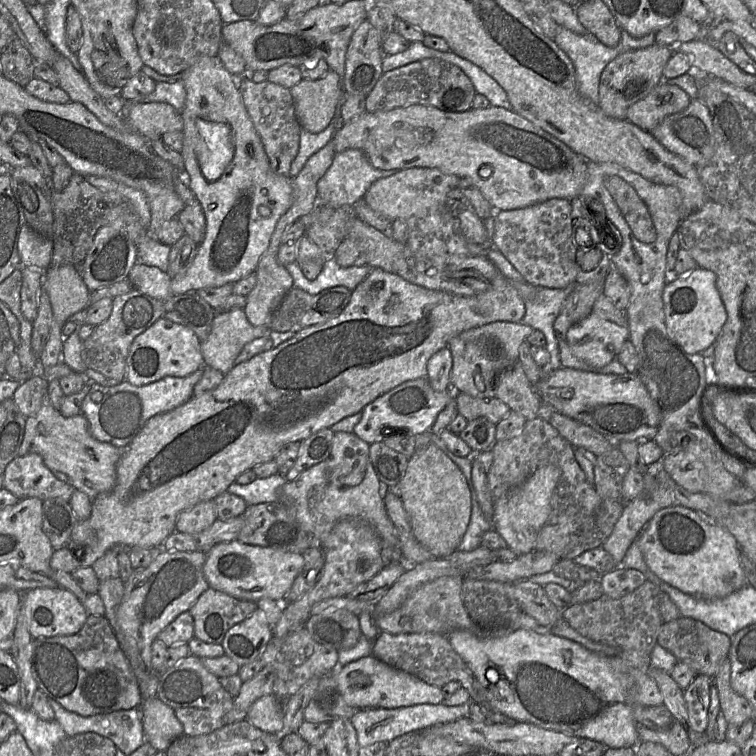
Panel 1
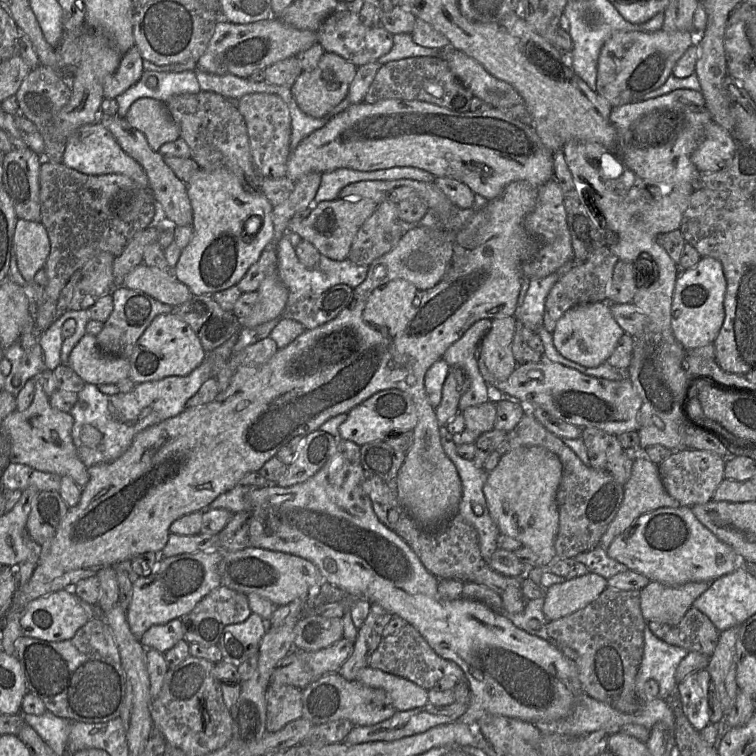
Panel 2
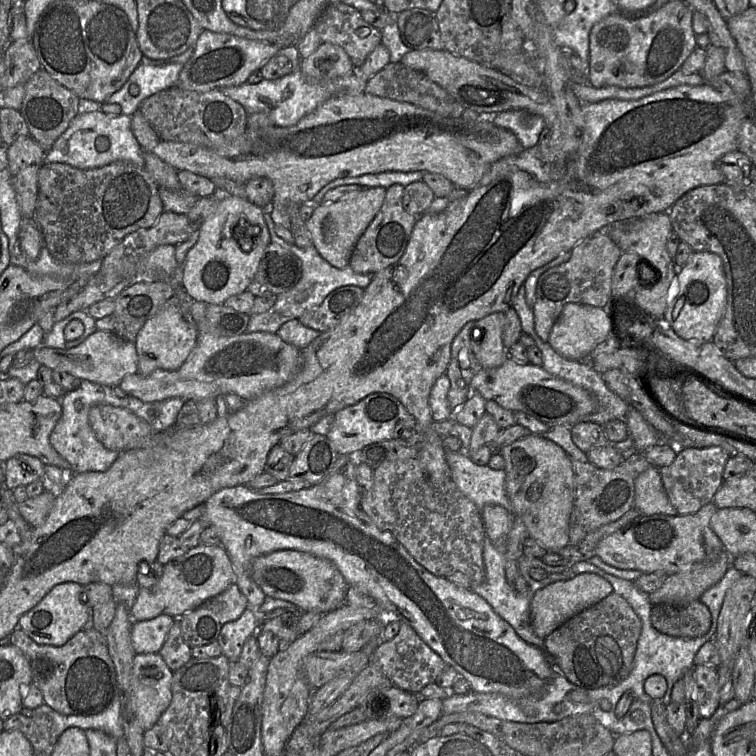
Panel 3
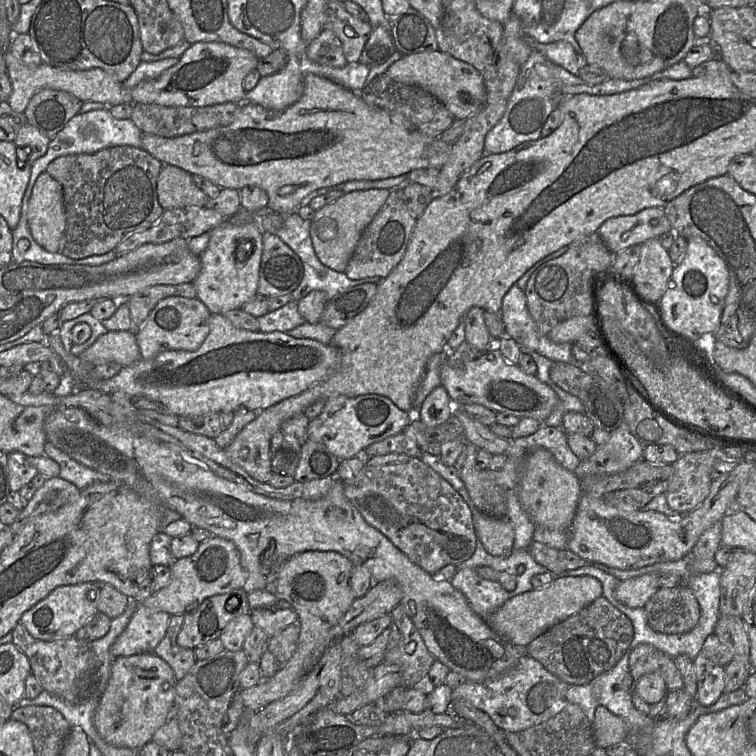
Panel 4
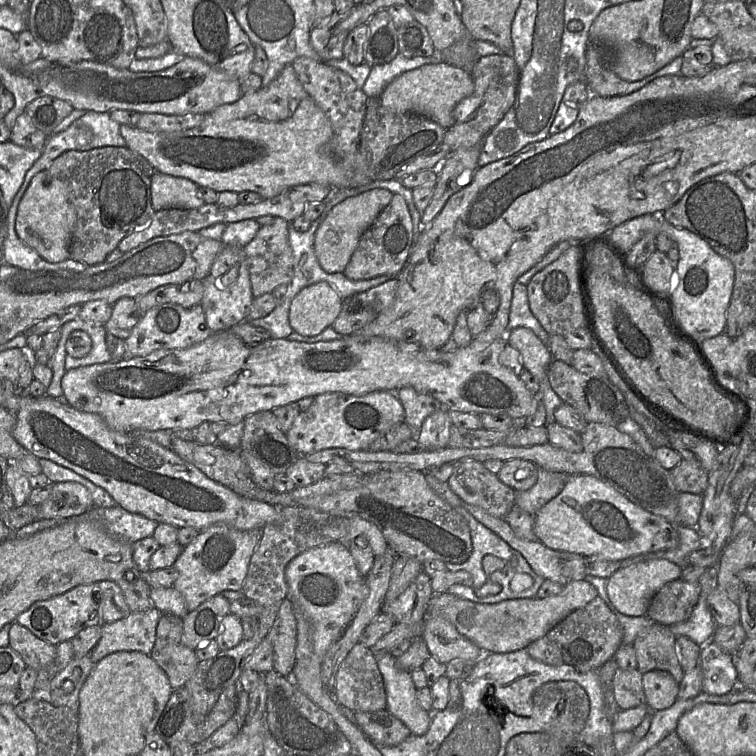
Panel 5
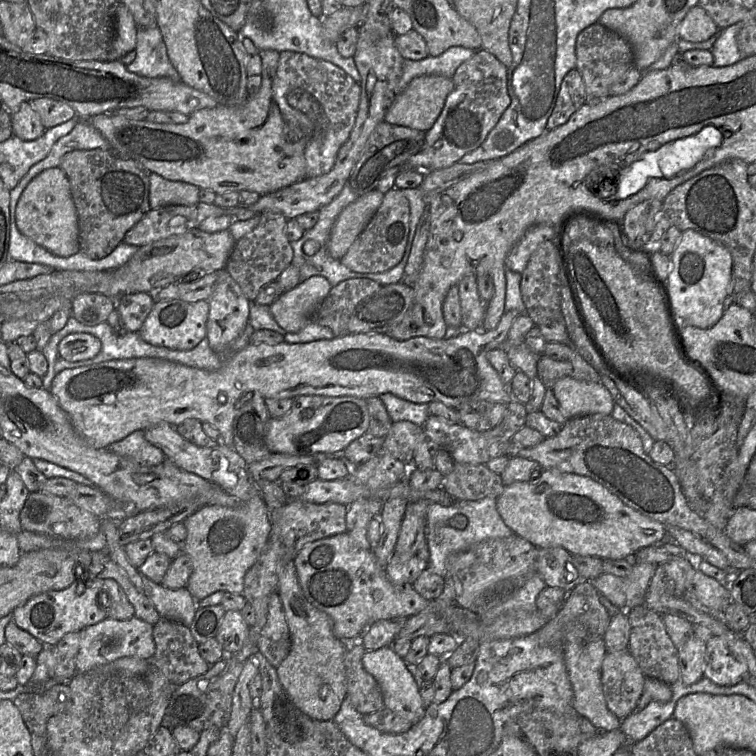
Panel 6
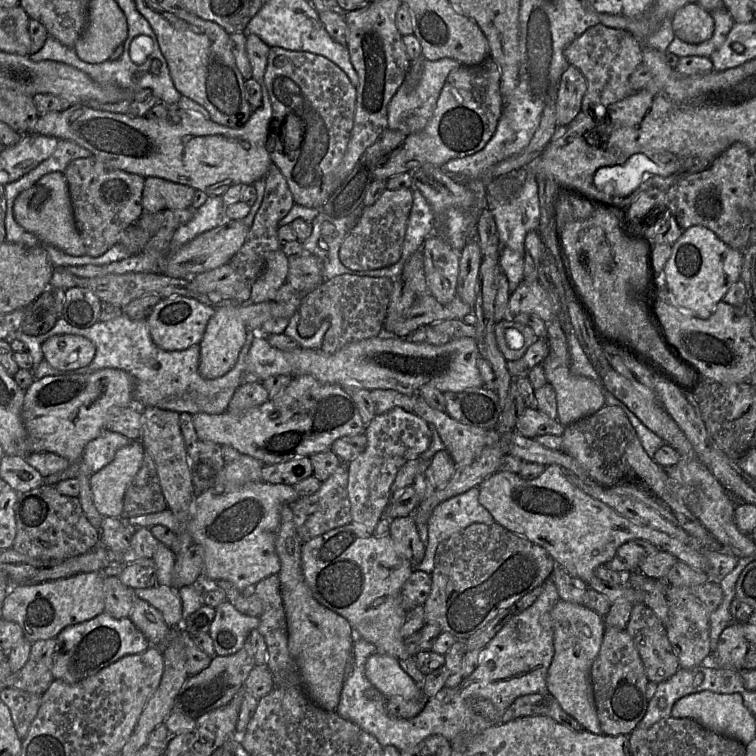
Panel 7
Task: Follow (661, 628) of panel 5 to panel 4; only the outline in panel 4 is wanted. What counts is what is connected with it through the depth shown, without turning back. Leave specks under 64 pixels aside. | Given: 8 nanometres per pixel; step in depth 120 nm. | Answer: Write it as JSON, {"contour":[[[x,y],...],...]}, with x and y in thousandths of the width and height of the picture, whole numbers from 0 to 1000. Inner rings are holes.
{"contour":[[[845,852],[835,860],[832,889],[840,902],[853,892],[872,890],[878,897],[885,915],[896,914],[905,909],[892,870],[860,852]]]}

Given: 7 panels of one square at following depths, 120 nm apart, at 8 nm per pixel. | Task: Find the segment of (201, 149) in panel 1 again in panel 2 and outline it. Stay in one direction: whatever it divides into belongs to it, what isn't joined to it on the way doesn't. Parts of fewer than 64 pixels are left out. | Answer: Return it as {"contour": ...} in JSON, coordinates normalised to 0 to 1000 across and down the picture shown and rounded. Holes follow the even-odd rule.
{"contour":[[[263,222],[246,243],[247,257],[255,278],[255,313],[242,329],[229,357],[230,365],[245,376],[255,390],[280,390],[307,378],[312,378],[325,364],[329,354],[339,348],[348,332],[360,323],[362,312],[361,271],[348,258],[327,254],[312,233],[300,222],[282,225]],[[333,287],[345,291],[343,304],[332,311],[323,303]]]}

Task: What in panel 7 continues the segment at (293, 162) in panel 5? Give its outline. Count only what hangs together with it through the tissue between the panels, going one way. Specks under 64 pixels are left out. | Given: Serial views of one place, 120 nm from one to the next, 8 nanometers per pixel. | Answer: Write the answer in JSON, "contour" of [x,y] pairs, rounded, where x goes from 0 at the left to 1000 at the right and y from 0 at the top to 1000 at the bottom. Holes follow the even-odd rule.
{"contour":[[[340,46],[325,48],[325,70],[333,103],[345,116],[347,132],[329,159],[316,169],[304,169],[270,157],[258,147],[226,142],[221,157],[180,155],[171,151],[127,146],[111,138],[97,138],[81,148],[53,152],[38,177],[91,185],[118,198],[143,224],[163,225],[193,234],[210,234],[251,246],[275,259],[292,259],[313,243],[335,245],[351,235],[361,218],[352,196],[360,138],[349,98],[357,61]]]}

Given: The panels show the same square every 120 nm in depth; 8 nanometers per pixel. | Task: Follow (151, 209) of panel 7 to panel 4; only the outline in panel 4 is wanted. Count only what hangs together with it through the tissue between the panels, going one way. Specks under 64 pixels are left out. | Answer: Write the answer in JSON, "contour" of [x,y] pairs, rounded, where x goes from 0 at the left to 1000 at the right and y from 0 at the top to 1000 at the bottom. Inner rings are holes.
{"contour":[[[216,218],[208,235],[208,259],[220,276],[271,274],[276,261],[257,241],[255,231],[228,218]]]}

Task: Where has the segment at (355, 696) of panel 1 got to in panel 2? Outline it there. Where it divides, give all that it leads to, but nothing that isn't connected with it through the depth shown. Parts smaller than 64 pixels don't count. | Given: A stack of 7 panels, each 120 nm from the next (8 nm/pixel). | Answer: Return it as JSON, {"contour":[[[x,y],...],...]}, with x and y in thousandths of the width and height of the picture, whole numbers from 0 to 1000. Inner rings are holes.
{"contour":[[[485,881],[478,885],[471,899],[495,910],[509,913],[525,940],[536,940],[566,931],[566,913],[536,897]]]}

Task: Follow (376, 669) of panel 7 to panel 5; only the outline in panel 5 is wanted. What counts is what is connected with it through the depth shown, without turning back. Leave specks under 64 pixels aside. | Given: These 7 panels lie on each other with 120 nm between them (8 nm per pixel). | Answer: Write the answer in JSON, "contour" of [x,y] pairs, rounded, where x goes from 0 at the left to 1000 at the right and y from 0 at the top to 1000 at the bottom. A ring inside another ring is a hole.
{"contour":[[[516,862],[497,870],[511,915],[511,938],[530,952],[545,972],[563,971],[570,959],[570,946],[552,927],[552,910],[544,890],[528,884]]]}

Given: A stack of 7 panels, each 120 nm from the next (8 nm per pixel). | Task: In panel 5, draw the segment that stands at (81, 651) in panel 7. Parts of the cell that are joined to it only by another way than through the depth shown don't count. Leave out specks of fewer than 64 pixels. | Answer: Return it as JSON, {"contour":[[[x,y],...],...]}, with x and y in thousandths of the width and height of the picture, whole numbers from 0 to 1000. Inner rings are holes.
{"contour":[[[202,803],[190,810],[173,810],[148,824],[135,824],[134,843],[118,869],[127,878],[140,868],[159,861],[181,861],[198,866],[214,813],[214,810]]]}

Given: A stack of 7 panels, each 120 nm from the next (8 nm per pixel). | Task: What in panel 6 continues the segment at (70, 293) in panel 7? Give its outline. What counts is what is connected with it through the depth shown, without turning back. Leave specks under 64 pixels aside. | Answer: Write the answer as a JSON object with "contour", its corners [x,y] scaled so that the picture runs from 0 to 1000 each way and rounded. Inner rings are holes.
{"contour":[[[106,388],[94,397],[94,418],[114,431],[127,431],[140,426],[146,414],[153,409],[153,396],[128,388]]]}

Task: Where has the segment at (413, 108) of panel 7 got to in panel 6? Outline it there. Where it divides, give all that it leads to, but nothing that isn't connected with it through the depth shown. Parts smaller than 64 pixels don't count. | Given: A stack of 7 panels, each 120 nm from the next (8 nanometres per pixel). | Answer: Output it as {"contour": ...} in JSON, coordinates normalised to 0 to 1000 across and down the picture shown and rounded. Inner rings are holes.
{"contour":[[[610,61],[597,62],[581,74],[566,74],[558,79],[534,78],[530,103],[522,126],[532,123],[550,102],[582,99],[598,103],[604,90],[622,78],[630,67]]]}

